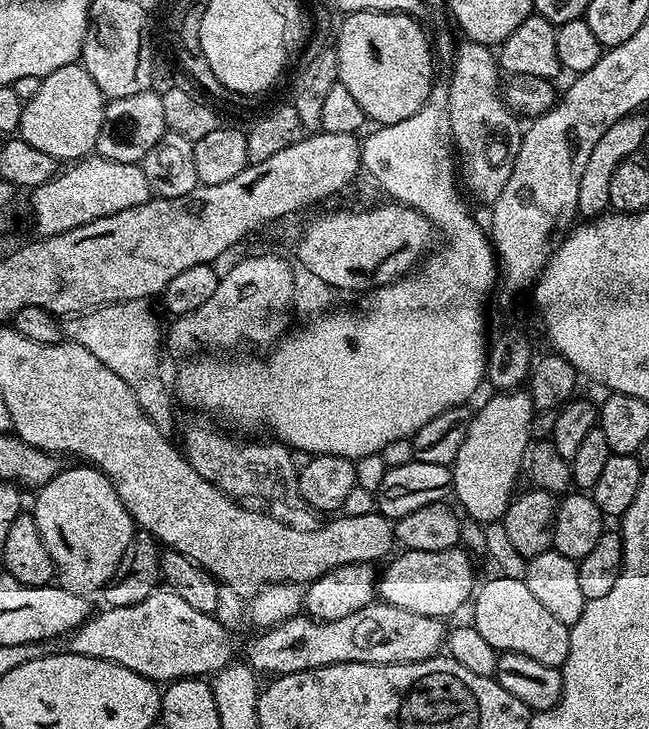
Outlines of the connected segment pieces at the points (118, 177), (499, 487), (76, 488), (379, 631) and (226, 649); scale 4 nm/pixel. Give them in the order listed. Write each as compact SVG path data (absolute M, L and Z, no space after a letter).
M99 154L85 156L57 171L51 180L31 189L32 220L41 237L57 236L66 230L86 226L98 218L130 210L130 206L145 204L153 195L152 187L146 182L146 174L140 164L114 162Z
M519 389L504 390L495 393L479 411L473 413L470 426L467 428L466 439L458 450L452 469L452 492L457 496L459 502L467 515L483 524L490 524L490 521L499 521L511 504L514 491L514 484L518 472L522 470L527 450L530 446L530 424L535 414L535 408L527 391Z
M95 466L80 467L84 468L65 467L53 480L46 482L43 488L35 493L34 515L38 534L50 554L52 565L56 567L55 579L59 587L87 597L88 592L99 593L115 576L118 562L122 562L122 554L126 554L126 546L130 546L132 541L134 521L126 506L122 506L122 498L118 498L107 474Z
M373 602L362 610L354 610L354 614L346 614L346 618L337 620L313 620L306 614L289 616L278 625L257 631L257 636L248 644L247 667L257 673L272 672L276 676L294 674L302 670L310 670L318 666L334 666L346 662L370 662L371 664L409 664L422 662L432 656L441 655L446 644L445 621L438 616L414 614L414 610L402 610L402 606Z
M157 590L134 606L101 609L68 633L63 651L126 666L153 682L208 678L233 663L229 629L222 627L213 613L194 610L178 594Z

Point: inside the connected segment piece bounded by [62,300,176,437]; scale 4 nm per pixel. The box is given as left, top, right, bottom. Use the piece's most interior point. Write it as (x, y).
(126, 337)

